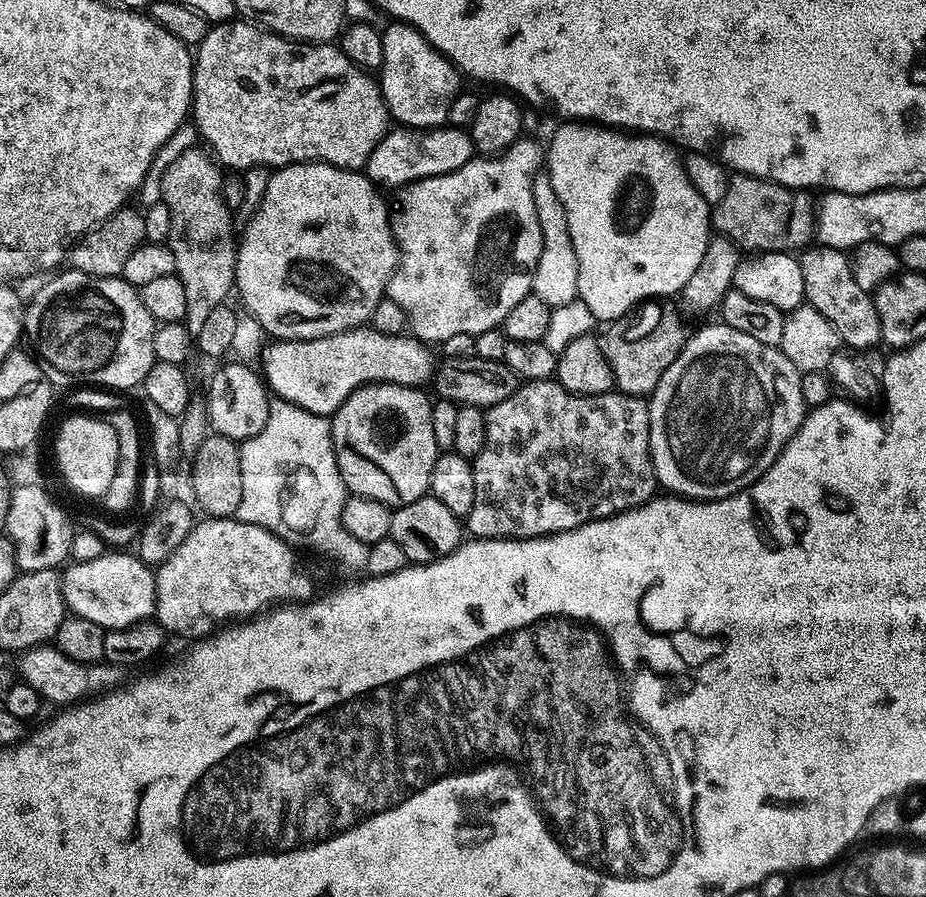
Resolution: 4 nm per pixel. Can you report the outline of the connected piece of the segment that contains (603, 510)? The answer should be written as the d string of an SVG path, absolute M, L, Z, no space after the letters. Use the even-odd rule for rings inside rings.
M555 378L551 380L529 380L521 383L510 398L498 402L485 411L486 442L482 450L472 461L474 470L474 506L466 517L466 532L477 540L529 540L535 536L553 536L555 532L574 530L590 520L604 520L608 516L617 516L629 508L653 499L657 495L656 471L652 465L650 450L650 414L647 403L639 396L625 396L619 390L603 392L597 396L576 396L567 392Z

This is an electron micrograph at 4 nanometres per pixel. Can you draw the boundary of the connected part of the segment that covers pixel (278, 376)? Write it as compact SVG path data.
M361 326L313 340L276 340L269 343L262 352L262 374L267 387L279 399L289 400L291 404L310 410L312 414L331 417L332 413L340 409L342 402L346 402L350 393L364 384L401 384L411 388L424 386L434 376L432 352L428 348L431 347L425 341L417 340L411 334L392 336L371 326Z

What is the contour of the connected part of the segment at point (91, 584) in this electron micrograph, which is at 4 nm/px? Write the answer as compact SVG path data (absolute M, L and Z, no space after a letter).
M105 550L102 558L69 563L63 569L60 582L67 611L74 616L90 618L90 622L98 622L105 630L125 628L155 617L156 573L139 555L130 553L128 550Z

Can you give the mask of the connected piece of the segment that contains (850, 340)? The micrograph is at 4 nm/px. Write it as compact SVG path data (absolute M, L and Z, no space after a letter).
M809 246L799 253L806 304L818 310L840 335L841 345L872 350L881 343L878 310L872 296L854 282L851 259L839 248Z

